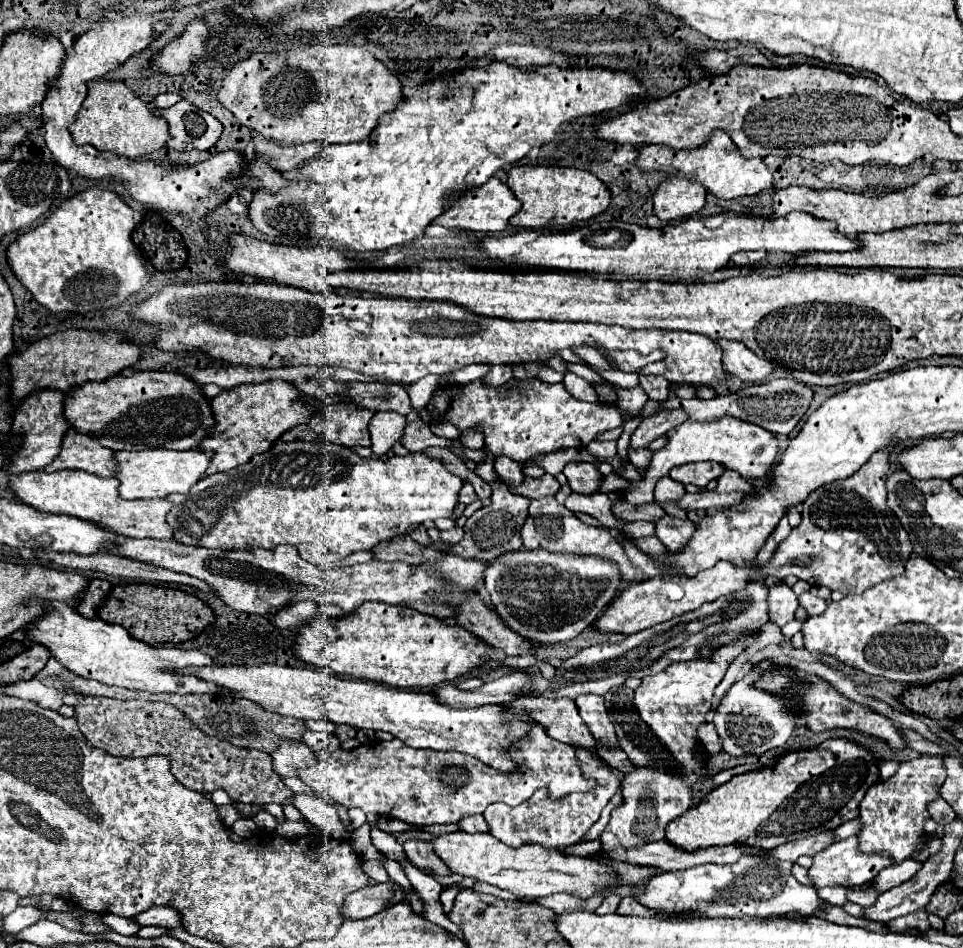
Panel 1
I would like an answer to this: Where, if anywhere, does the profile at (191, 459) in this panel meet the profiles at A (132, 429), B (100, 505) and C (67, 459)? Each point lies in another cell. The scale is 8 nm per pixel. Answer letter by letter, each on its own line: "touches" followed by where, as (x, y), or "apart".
A: touches (157, 447)
B: touches (133, 499)
C: touches (116, 462)

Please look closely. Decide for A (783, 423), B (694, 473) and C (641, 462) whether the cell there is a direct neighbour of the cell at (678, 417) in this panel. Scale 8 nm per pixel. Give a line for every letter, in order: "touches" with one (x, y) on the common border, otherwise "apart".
A: touches (680, 408)
B: apart
C: touches (638, 449)

